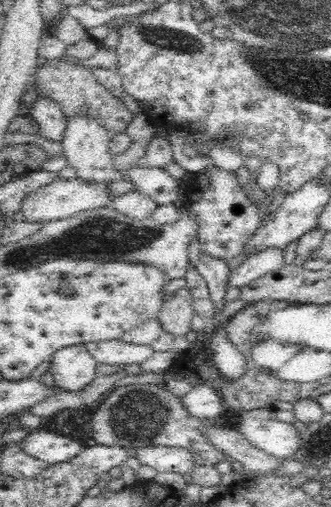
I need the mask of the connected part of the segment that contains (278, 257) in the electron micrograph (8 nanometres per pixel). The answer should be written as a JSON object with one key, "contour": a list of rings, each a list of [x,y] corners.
{"contour":[[[264,247],[249,255],[240,266],[229,273],[227,284],[229,284],[229,287],[236,285],[243,287],[250,281],[259,279],[259,277],[263,277],[263,275],[267,275],[267,273],[276,269],[281,269],[285,265],[287,263],[283,248]]]}

